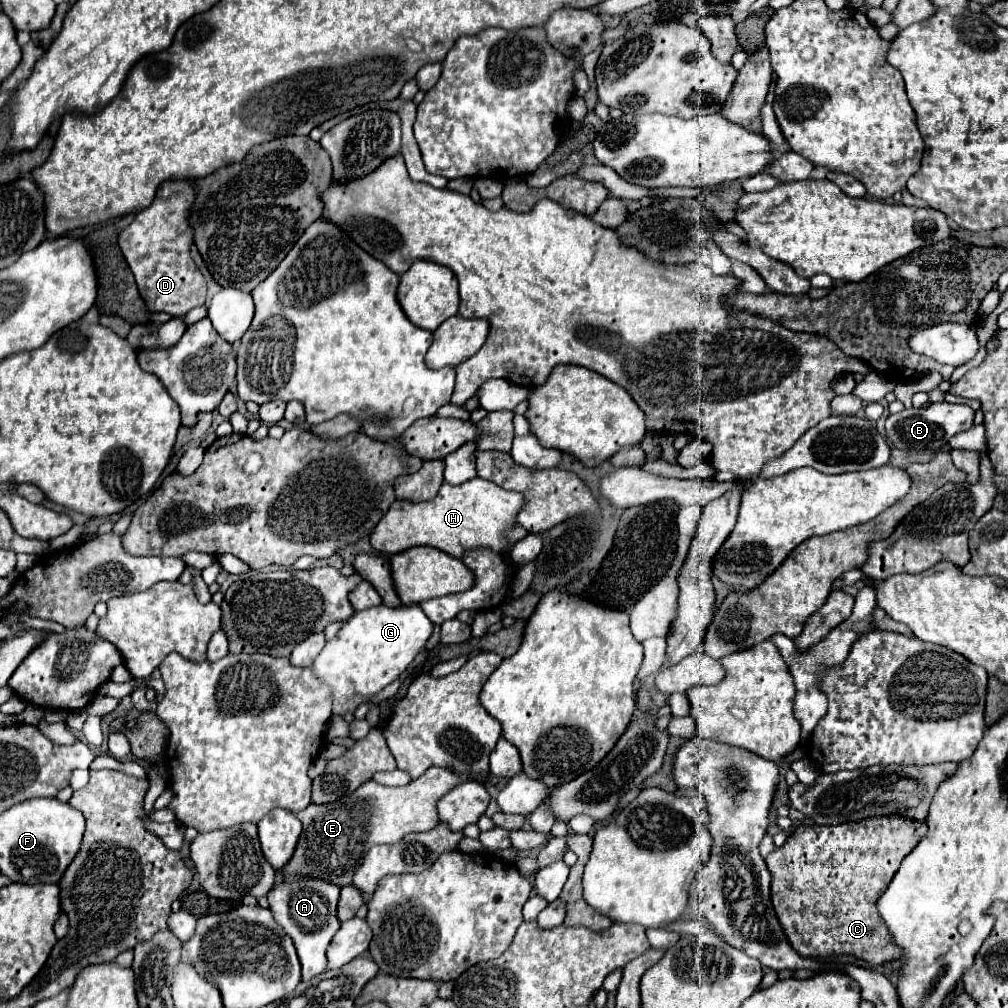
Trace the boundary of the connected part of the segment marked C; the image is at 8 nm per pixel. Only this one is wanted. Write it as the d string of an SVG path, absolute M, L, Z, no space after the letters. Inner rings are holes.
M870 817L858 823L842 823L834 827L798 827L784 847L774 849L766 857L772 873L772 903L792 947L802 957L832 959L852 955L870 965L884 965L900 959L900 949L888 941L888 929L876 911L876 899L890 885L902 859L926 835L926 823L904 817Z

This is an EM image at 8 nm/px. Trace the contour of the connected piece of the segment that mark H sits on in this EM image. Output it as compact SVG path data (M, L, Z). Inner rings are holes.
M474 477L462 485L444 483L432 501L394 501L372 531L370 545L380 553L386 551L388 555L396 555L420 545L436 547L458 559L472 549L492 549L496 553L504 553L510 547L506 533L518 525L516 515L522 507L522 493L506 491L488 479Z

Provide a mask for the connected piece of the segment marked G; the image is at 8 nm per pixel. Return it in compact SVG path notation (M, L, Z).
M386 605L356 611L338 635L324 645L316 657L314 675L332 689L334 715L354 713L358 705L368 703L386 685L396 681L400 673L412 663L416 653L424 649L432 635L432 623L418 605L390 609Z

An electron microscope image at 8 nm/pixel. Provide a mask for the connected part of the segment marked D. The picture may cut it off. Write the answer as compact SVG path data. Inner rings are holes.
M166 181L160 185L154 201L150 207L142 209L140 213L136 213L134 221L118 235L118 245L128 261L128 267L134 273L140 297L144 299L146 307L156 313L156 311L164 311L168 315L184 315L190 309L204 305L206 299L206 281L202 277L202 273L198 271L198 267L194 265L192 257L190 257L190 245L192 245L192 227L188 225L188 209L192 205L194 199L194 191L190 181Z

